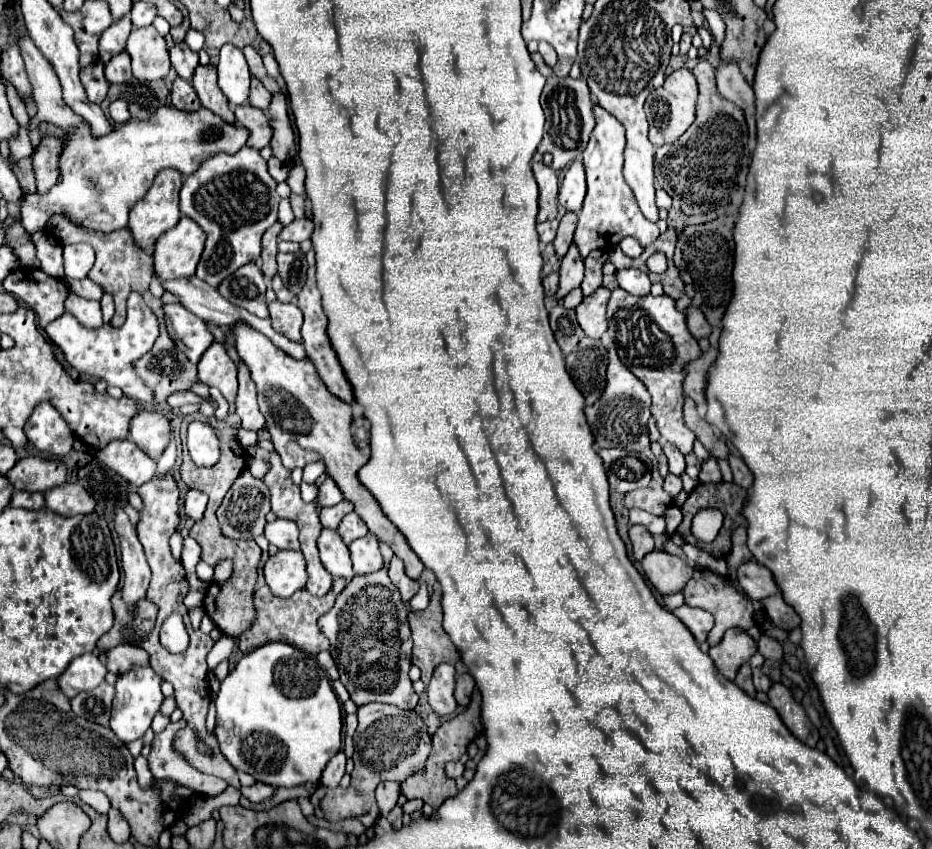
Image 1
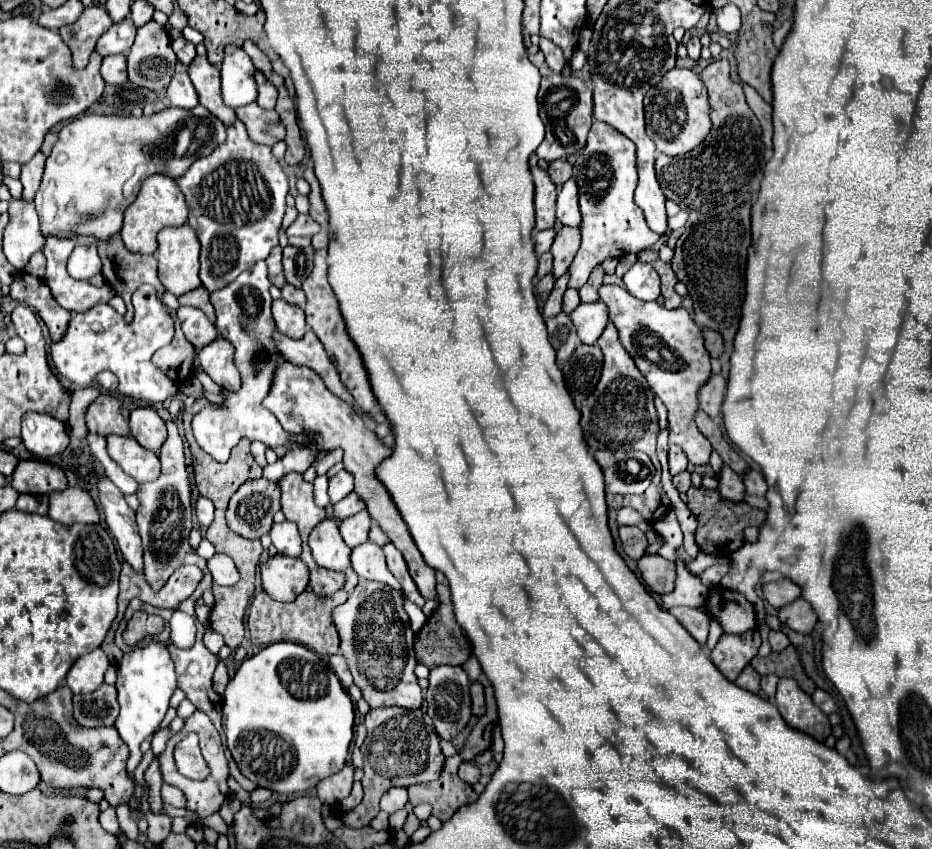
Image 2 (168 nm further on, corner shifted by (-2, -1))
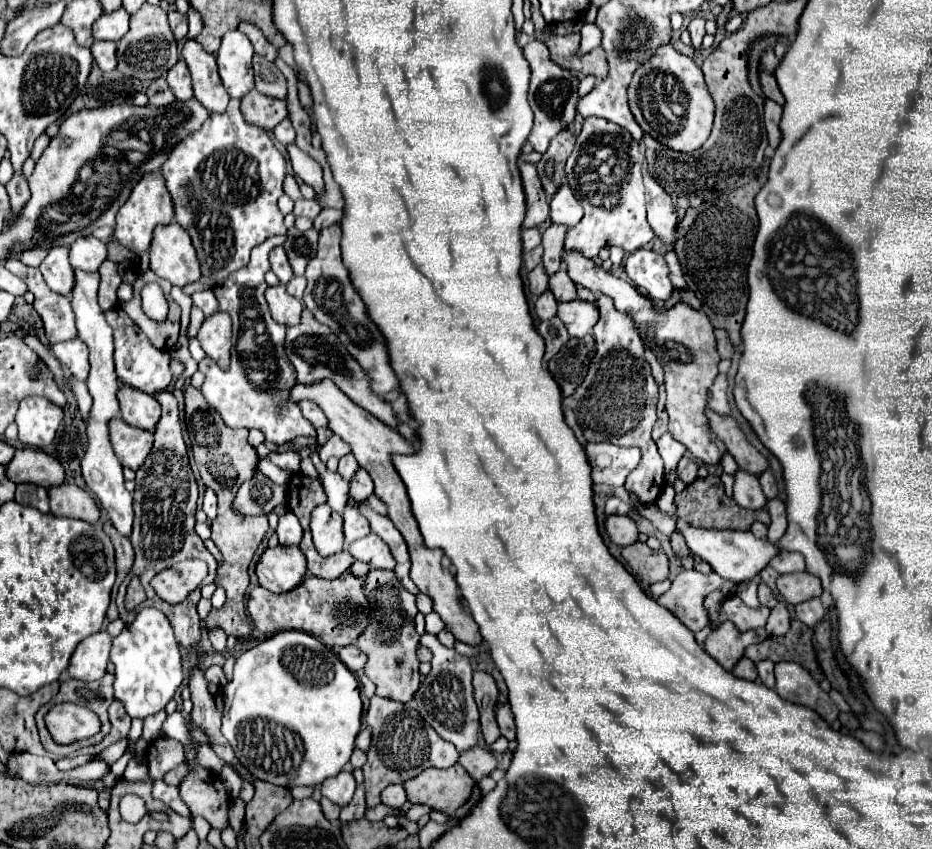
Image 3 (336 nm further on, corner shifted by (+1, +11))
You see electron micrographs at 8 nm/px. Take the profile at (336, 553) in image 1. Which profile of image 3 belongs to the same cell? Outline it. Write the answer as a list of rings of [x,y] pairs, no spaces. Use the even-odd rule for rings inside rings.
[[[319,505],[311,513],[311,533],[321,557],[343,551],[343,517],[329,505]]]

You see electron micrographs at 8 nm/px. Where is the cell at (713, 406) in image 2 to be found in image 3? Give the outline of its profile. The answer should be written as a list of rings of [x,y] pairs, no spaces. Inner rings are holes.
[[[719,375],[709,389],[709,409],[719,413],[719,415],[729,415],[731,405],[729,405],[729,381],[725,375]]]

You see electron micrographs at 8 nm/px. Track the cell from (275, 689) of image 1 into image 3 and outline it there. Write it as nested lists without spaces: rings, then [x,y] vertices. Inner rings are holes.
[[[281,631],[237,657],[233,681],[225,687],[223,735],[241,765],[257,779],[281,787],[315,787],[335,777],[355,749],[363,715],[359,691],[355,673],[347,671],[341,659],[319,639],[303,631]]]

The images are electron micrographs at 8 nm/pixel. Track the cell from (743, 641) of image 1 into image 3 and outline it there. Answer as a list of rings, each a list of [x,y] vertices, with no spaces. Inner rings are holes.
[[[723,621],[705,641],[705,651],[727,671],[743,657],[747,645],[761,643],[767,637],[765,629],[753,629],[741,633],[731,621]]]

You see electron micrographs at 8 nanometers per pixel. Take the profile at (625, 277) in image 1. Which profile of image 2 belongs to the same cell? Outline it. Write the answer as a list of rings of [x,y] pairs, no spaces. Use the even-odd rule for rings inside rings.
[[[634,263],[622,281],[636,299],[654,301],[660,295],[658,273],[648,263]]]

